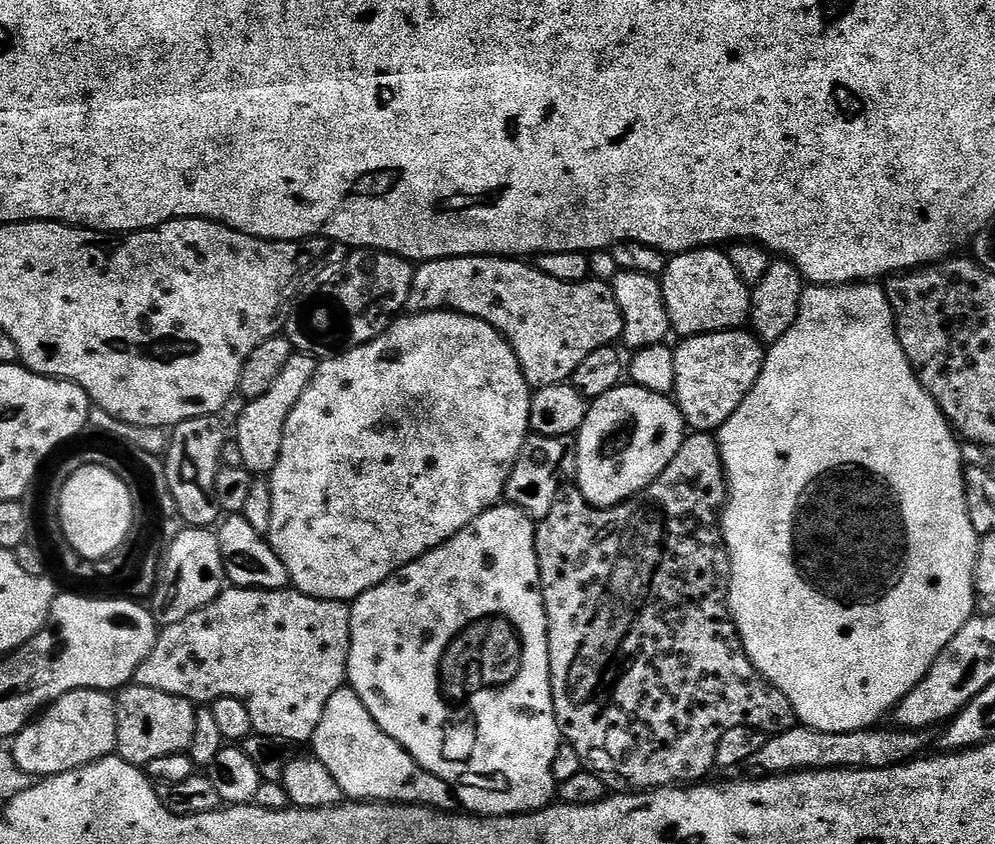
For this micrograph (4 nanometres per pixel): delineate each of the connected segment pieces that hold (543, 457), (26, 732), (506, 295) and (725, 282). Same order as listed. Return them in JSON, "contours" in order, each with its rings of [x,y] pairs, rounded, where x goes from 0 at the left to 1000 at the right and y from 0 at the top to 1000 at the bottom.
{"contours":[[[[532,515],[530,524],[525,528],[523,540],[519,544],[519,551],[515,553],[515,560],[511,563],[511,575],[507,577],[510,596],[531,608],[536,617],[547,616],[549,609],[553,609],[553,604],[559,598],[568,577],[567,559],[574,560],[576,555],[576,518]]],[[[89,815],[53,829],[10,882],[14,903],[30,922],[57,919],[112,896],[116,890],[117,831],[108,820]]],[[[454,303],[425,309],[414,323],[408,365],[414,372],[453,367],[488,380],[514,408],[536,462],[574,451],[589,419],[618,409],[627,396],[614,335],[598,329],[577,336],[559,332],[523,306]]],[[[705,291],[693,299],[685,299],[676,302],[670,309],[665,328],[667,344],[667,365],[671,368],[671,383],[680,399],[690,400],[692,398],[704,398],[707,393],[726,393],[729,391],[740,391],[744,384],[753,378],[756,364],[756,352],[753,338],[738,320],[731,297],[720,291]]]]}

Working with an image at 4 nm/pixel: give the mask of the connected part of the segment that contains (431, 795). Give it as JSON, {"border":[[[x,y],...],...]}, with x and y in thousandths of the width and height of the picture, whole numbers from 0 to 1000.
{"border":[[[353,813],[332,822],[332,832],[328,832],[328,841],[324,841],[320,865],[316,865],[314,871],[312,891],[322,899],[328,912],[332,912],[336,927],[340,927],[351,949],[385,950],[431,960],[450,960],[456,953],[455,935],[429,915],[403,882],[382,864]]]}

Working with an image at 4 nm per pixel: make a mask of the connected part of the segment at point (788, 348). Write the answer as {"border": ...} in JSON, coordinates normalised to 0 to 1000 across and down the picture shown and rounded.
{"border":[[[857,334],[855,336],[845,336],[843,339],[812,339],[809,340],[808,351],[804,355],[802,377],[794,391],[785,403],[779,404],[771,414],[766,443],[762,443],[762,453],[750,467],[750,472],[734,491],[732,499],[722,509],[722,525],[724,527],[724,541],[728,549],[728,568],[732,571],[732,591],[728,598],[726,608],[726,634],[728,648],[732,652],[732,660],[736,667],[736,680],[732,685],[732,724],[734,733],[740,741],[740,750],[744,752],[744,759],[748,767],[748,774],[754,780],[754,784],[760,795],[772,807],[776,814],[780,815],[794,832],[798,841],[801,854],[809,863],[817,863],[830,870],[850,870],[851,867],[866,867],[883,859],[883,853],[888,847],[895,845],[923,808],[927,808],[929,800],[939,789],[943,775],[951,770],[951,765],[971,742],[971,737],[976,735],[982,724],[981,718],[981,695],[979,694],[979,675],[981,674],[981,652],[983,648],[983,636],[977,622],[977,611],[973,608],[973,585],[971,582],[971,549],[965,541],[965,531],[961,527],[963,523],[962,513],[959,511],[953,496],[945,489],[945,482],[935,472],[935,467],[925,456],[921,440],[915,434],[907,410],[903,405],[901,395],[901,379],[896,374],[896,364],[892,360],[892,350],[887,340],[880,334]]]}

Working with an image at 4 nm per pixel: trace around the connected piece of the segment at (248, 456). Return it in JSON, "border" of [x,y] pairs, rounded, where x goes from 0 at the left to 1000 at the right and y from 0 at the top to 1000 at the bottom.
{"border":[[[294,421],[293,425],[287,429],[283,443],[279,443],[275,457],[271,457],[271,462],[258,474],[248,475],[244,480],[246,483],[242,486],[241,494],[237,498],[235,523],[243,533],[243,547],[250,559],[272,560],[283,533],[283,514],[287,505],[287,495],[291,495],[291,486],[295,486],[299,472],[304,472],[304,467],[312,457],[319,435],[319,428],[314,428],[309,421]]]}

